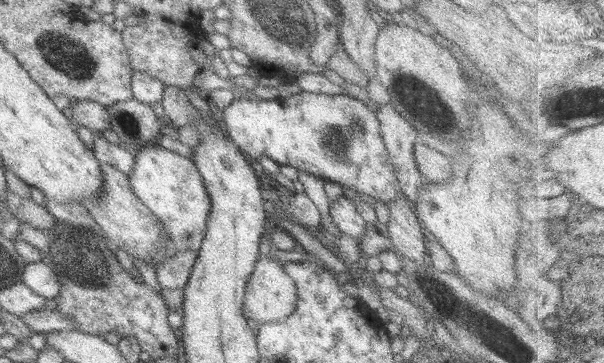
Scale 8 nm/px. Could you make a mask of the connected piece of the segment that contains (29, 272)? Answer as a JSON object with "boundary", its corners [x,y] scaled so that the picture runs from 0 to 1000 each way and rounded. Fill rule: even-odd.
{"boundary":[[[66,719],[45,725],[35,752],[36,777],[53,807],[73,824],[88,824],[99,813],[101,780],[94,758]]]}

